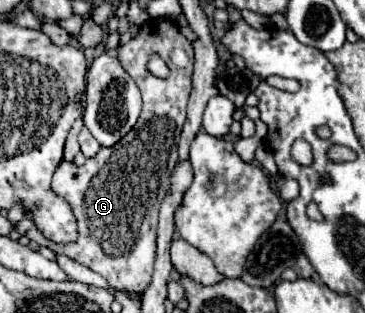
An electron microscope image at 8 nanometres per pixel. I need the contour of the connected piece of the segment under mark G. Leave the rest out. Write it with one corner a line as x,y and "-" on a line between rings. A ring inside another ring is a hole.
153,19
141,27
135,39
119,49
119,61
135,79
143,97
143,109
135,129
131,129
119,145
99,149
99,153
93,159
87,159
81,167
63,161
51,179
51,191
69,203
77,219
77,239
71,245
49,241
27,215
17,223
17,231
19,235
27,235
31,241
47,245
55,253
63,253
93,269
115,289
141,297
151,283
153,273
159,205
165,199
169,177
177,165
177,143
187,117
187,99
191,93
193,49
191,41
179,35
175,23
-
171,49
185,49
189,57
189,65
185,69
177,67
169,59
-
151,55
159,55
167,63
169,77
155,81
147,71

